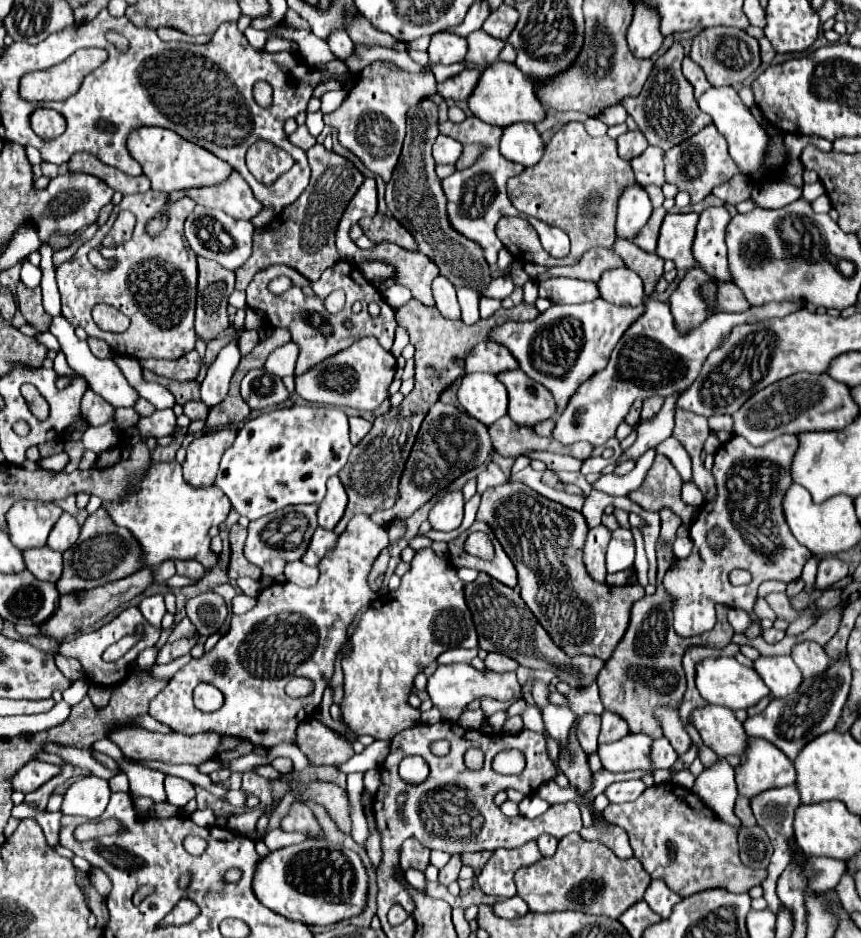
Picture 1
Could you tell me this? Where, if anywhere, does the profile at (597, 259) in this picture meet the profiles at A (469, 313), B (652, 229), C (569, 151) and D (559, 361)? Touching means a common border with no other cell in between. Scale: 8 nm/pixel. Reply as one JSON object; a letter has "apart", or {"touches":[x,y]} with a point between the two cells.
{"A":"apart","B":"apart","C":{"touches":[570,264]},"D":"apart"}

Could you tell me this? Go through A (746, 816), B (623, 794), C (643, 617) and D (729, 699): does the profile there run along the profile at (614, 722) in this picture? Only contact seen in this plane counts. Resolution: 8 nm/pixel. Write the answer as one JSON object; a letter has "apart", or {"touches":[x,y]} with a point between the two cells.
{"A":"apart","B":"apart","C":{"touches":[619,716]},"D":"apart"}

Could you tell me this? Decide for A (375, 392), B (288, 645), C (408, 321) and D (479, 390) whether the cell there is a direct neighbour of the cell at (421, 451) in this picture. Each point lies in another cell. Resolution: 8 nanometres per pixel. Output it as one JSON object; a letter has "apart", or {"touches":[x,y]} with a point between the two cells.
{"A":"apart","B":{"touches":[378,522]},"C":{"touches":[406,462]},"D":{"touches":[476,419]}}

